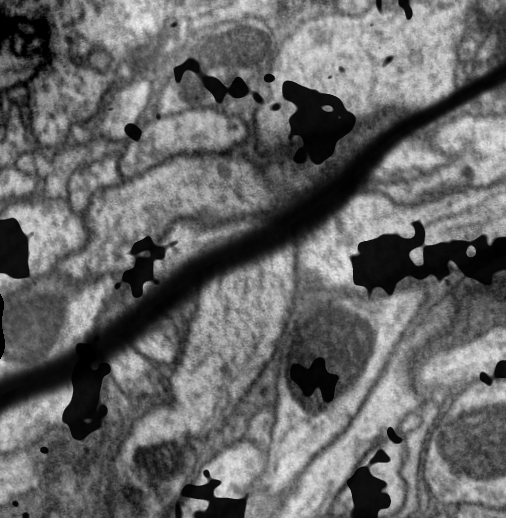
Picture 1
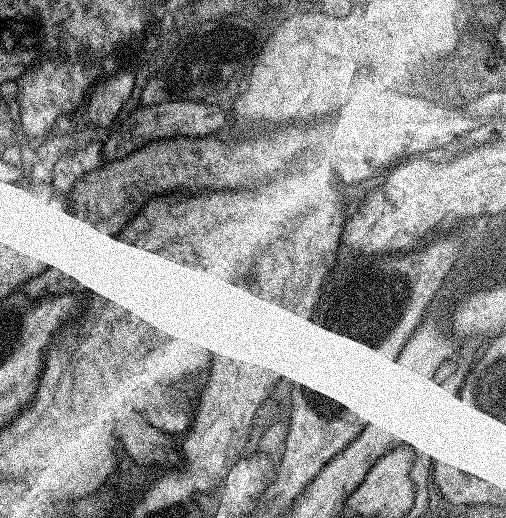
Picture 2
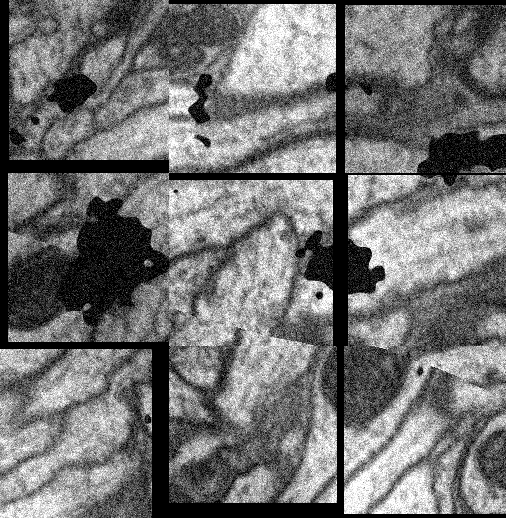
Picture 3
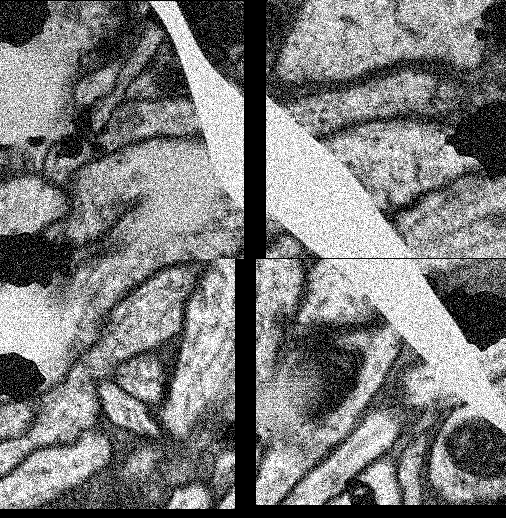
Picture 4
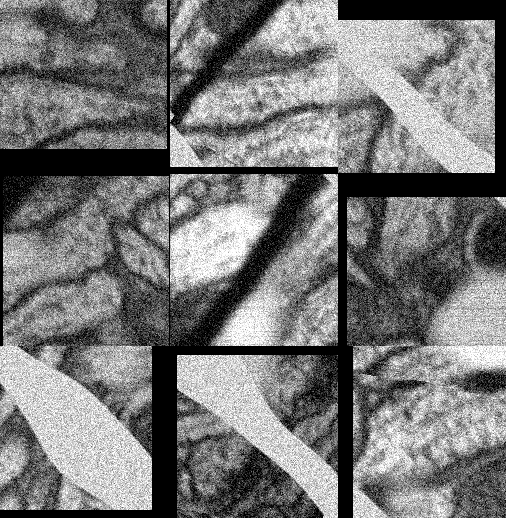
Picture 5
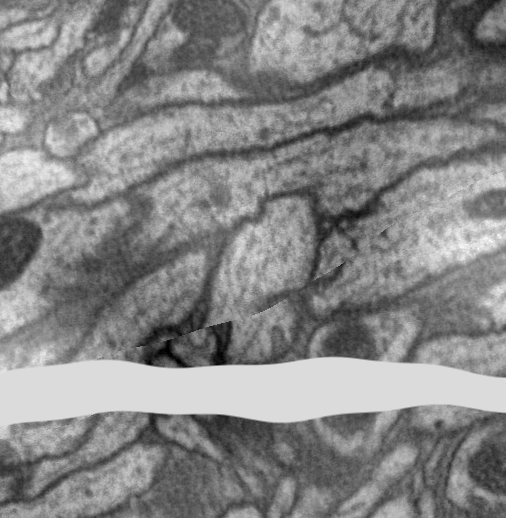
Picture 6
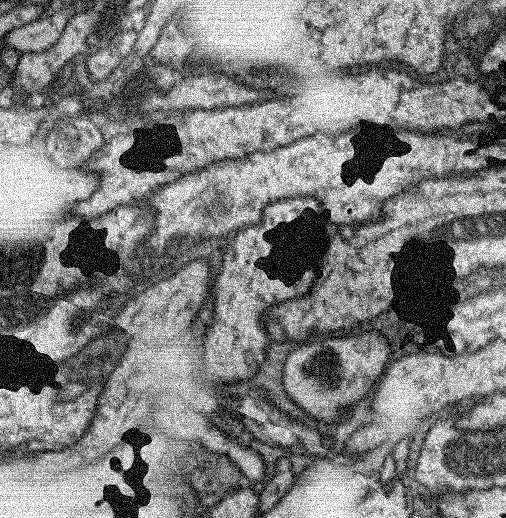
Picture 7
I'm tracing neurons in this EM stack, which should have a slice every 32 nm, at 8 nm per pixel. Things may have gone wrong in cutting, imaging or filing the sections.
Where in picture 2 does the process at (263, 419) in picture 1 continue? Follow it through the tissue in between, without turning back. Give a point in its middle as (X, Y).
(272, 445)

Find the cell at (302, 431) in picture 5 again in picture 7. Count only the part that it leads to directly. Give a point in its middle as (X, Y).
(102, 63)

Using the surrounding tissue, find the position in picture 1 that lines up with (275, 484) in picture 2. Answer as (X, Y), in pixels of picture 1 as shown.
(261, 477)

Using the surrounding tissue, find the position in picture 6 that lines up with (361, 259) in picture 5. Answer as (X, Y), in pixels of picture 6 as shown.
(206, 428)

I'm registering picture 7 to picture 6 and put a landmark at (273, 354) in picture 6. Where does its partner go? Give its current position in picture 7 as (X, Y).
(247, 378)

